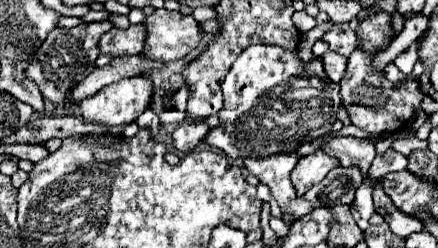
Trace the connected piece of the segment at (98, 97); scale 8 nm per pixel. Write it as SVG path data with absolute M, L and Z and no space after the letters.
M136 75L124 81L116 81L86 97L78 103L84 121L102 123L108 127L128 125L138 119L138 115L150 105L152 81L148 77Z

